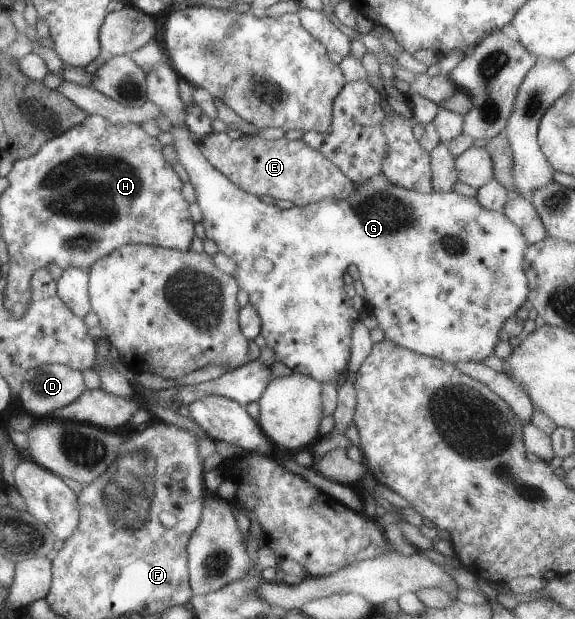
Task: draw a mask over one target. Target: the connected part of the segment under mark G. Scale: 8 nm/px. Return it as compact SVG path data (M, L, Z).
M170 62L158 63L151 71L147 72L147 97L149 102L157 104L163 116L166 116L173 124L174 130L170 131L174 135L174 146L177 152L178 162L182 164L190 177L190 182L197 192L197 203L203 212L202 224L205 228L207 238L214 240L219 252L230 256L236 263L233 277L238 282L240 289L249 294L249 303L254 306L261 318L261 335L265 338L267 346L275 354L275 360L281 362L285 369L292 373L300 373L311 376L318 382L336 383L338 378L344 374L346 366L349 366L351 356L351 335L353 326L358 320L359 312L354 308L352 298L349 298L344 289L344 272L348 272L350 265L356 265L361 272L361 281L365 286L366 299L369 302L373 315L379 322L379 328L383 330L385 338L401 347L413 350L421 355L428 355L448 361L478 363L494 354L495 349L500 344L498 332L504 326L505 320L516 311L528 303L529 293L528 279L524 272L525 254L529 244L522 231L503 212L486 210L477 197L468 197L450 191L430 194L408 190L392 184L384 175L373 176L362 185L355 186L355 191L347 199L327 198L308 206L297 207L294 205L289 209L278 208L275 204L267 204L256 195L251 195L236 186L226 175L223 175L217 168L214 168L209 160L200 152L199 144L192 141L189 136L190 130L184 128L185 105L178 93L179 74L174 70Z

